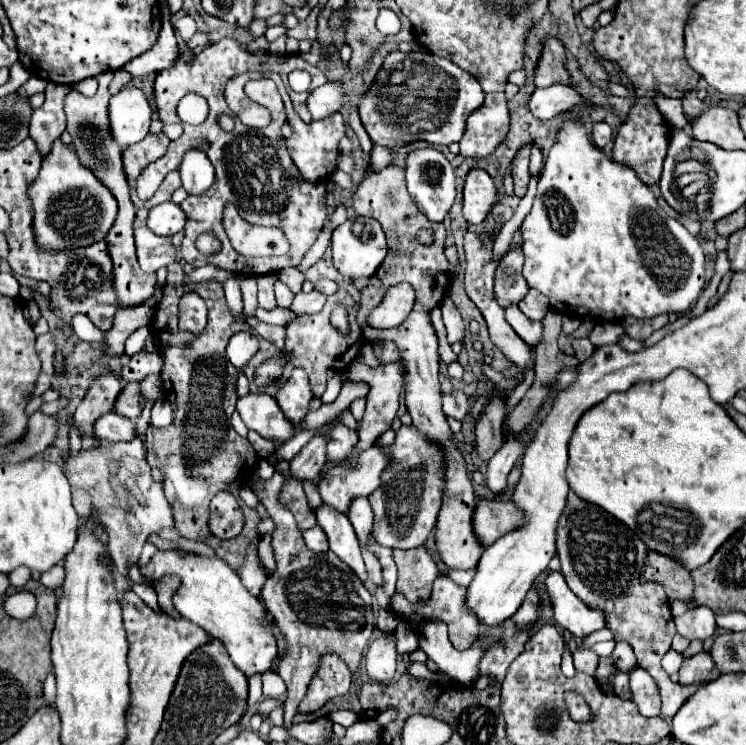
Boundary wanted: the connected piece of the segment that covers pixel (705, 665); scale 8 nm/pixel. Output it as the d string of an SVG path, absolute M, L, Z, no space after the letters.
M697 653L691 659L685 659L681 669L679 669L679 683L681 685L693 685L701 681L709 681L711 675L715 673L713 659L709 653Z

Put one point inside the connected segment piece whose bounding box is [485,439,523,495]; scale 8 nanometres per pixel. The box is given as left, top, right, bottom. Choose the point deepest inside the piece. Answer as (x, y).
(498, 469)

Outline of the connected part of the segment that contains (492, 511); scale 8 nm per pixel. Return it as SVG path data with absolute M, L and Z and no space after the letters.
M481 499L475 509L475 533L479 535L483 547L493 545L505 533L521 527L525 513L515 503L503 501L485 501Z

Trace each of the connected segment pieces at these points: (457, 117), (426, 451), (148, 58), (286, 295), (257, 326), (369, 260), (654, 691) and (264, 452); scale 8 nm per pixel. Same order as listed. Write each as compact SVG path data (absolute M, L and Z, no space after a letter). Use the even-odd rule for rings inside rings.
M393 51L383 59L383 65L373 85L367 89L367 93L359 101L359 115L371 141L377 145L403 147L413 141L427 141L431 145L449 145L449 143L461 141L467 117L483 105L483 97L485 95L481 93L479 81L471 77L469 73L465 73L461 67L457 67L453 61L447 61L431 53ZM423 119L429 119L429 125L417 125L417 123L423 123Z
M403 425L397 431L395 441L389 447L383 447L383 451L391 463L381 475L381 485L369 495L375 513L375 539L389 549L419 547L435 527L441 509L445 489L443 447L435 441L427 441L413 425Z
M163 21L153 49L145 51L141 57L135 57L129 65L125 65L125 71L129 71L133 77L141 77L149 75L151 71L163 71L173 67L177 59L179 59L179 47L175 31L171 27L171 21Z
M277 283L275 285L275 299L277 299L279 307L289 307L291 301L293 301L293 293L287 289L287 285Z
M247 317L247 323L251 325L253 331L257 331L259 335L267 335L267 341L273 341L275 345L281 345L283 343L283 335L285 335L285 327L275 327L275 325L265 325L257 319L251 319Z
M357 217L351 221L345 221L341 227L337 227L333 231L333 239L331 239L331 259L333 259L333 267L347 279L363 279L363 277L373 277L377 273L377 269L381 267L383 259L389 253L387 241L385 241L385 233L381 229L381 225L369 217Z
M645 669L631 671L631 693L633 703L639 707L643 717L657 717L661 709L659 687Z
M249 431L247 439L251 441L253 449L257 451L257 455L259 455L261 459L267 459L269 455L273 455L273 453L277 451L277 447L275 447L271 441L265 441L265 439L263 439L259 433L255 433L255 431Z

